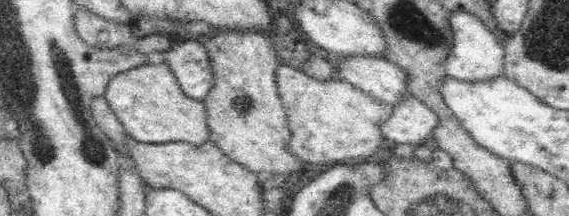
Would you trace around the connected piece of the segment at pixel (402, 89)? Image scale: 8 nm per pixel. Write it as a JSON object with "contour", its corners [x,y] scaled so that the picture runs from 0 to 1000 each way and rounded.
{"contour":[[[613,255],[606,273],[610,282],[599,292],[599,338],[592,338],[592,366],[613,375],[641,440],[666,458],[684,495],[698,495],[705,468],[726,449],[712,329],[687,292],[680,264]]]}

